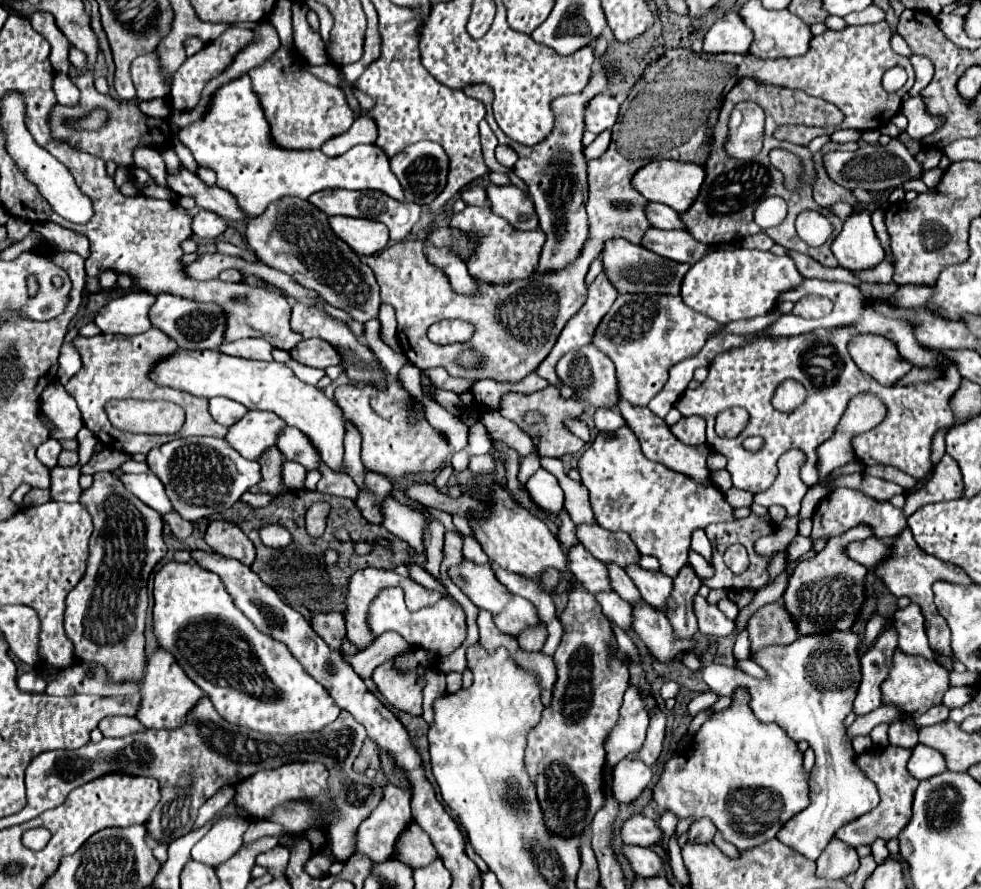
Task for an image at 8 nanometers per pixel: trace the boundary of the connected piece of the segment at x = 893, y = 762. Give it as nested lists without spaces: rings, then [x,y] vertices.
[[[885,746],[885,748],[871,748],[863,754],[857,756],[857,768],[877,786],[881,802],[877,808],[873,808],[871,812],[859,816],[857,820],[851,820],[847,824],[843,824],[835,836],[839,840],[843,840],[845,844],[859,848],[859,846],[871,846],[877,838],[883,838],[885,842],[891,838],[897,838],[897,834],[901,832],[901,826],[905,826],[905,822],[909,822],[909,814],[911,814],[911,806],[913,806],[913,792],[919,786],[919,780],[913,778],[907,770],[907,762],[909,762],[911,750],[899,748],[899,746]]]

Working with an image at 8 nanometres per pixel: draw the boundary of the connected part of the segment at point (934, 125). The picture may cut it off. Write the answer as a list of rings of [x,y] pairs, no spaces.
[[[913,96],[909,100],[903,102],[901,106],[901,112],[907,116],[909,120],[909,128],[907,128],[907,134],[911,136],[911,140],[919,142],[921,138],[929,136],[931,132],[935,132],[937,128],[941,128],[943,124],[943,118],[941,116],[935,116],[927,110],[927,104],[923,100],[923,96]]]

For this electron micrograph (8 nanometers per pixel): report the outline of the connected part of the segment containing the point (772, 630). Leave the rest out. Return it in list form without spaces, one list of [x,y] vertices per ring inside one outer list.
[[[771,602],[761,606],[747,624],[747,634],[751,640],[753,654],[765,646],[787,646],[797,638],[793,620],[781,602]]]

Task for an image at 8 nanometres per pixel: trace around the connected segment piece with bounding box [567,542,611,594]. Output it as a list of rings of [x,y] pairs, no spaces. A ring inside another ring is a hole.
[[[581,542],[573,544],[567,550],[567,560],[575,580],[581,582],[581,586],[585,586],[591,594],[601,590],[611,590],[603,562],[597,562],[597,558],[593,558],[593,554],[589,554],[585,546],[581,546]]]

